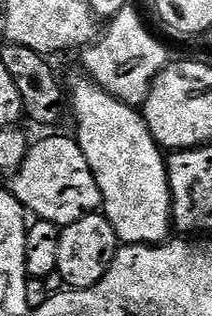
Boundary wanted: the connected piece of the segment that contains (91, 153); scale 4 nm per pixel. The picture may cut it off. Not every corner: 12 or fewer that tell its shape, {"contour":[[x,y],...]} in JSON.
{"contour":[[84,79],[77,140],[124,246],[173,233],[167,162],[142,112]]}

